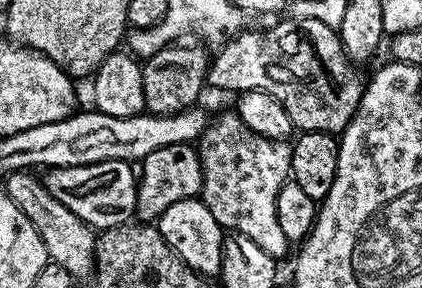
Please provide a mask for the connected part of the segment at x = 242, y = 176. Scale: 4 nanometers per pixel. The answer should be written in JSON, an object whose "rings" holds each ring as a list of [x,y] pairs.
{"rings":[[[234,109],[215,119],[213,116],[212,122],[196,143],[198,156],[202,159],[200,198],[208,213],[212,213],[212,217],[216,217],[216,221],[227,232],[256,241],[256,245],[260,245],[260,249],[264,249],[264,253],[268,253],[275,261],[282,261],[286,250],[292,247],[276,218],[276,197],[291,178],[290,149],[289,142],[252,133],[252,129],[240,121]]]}

